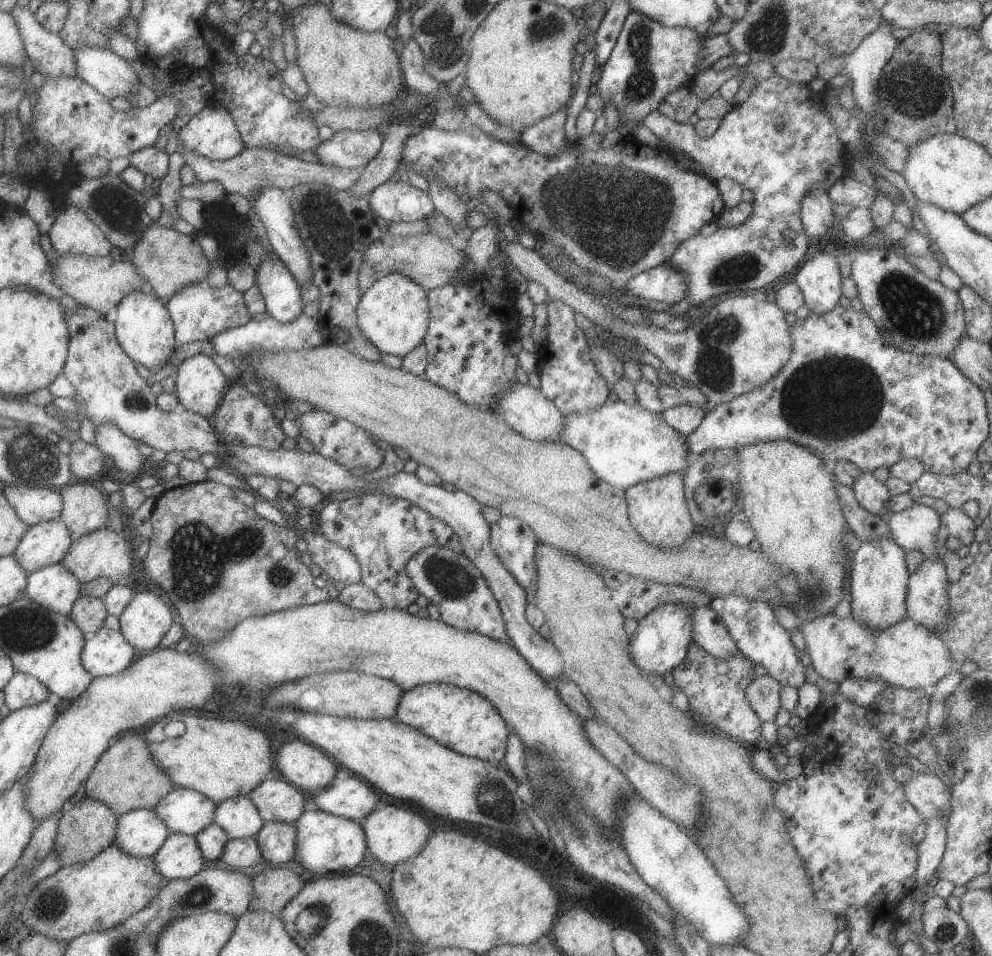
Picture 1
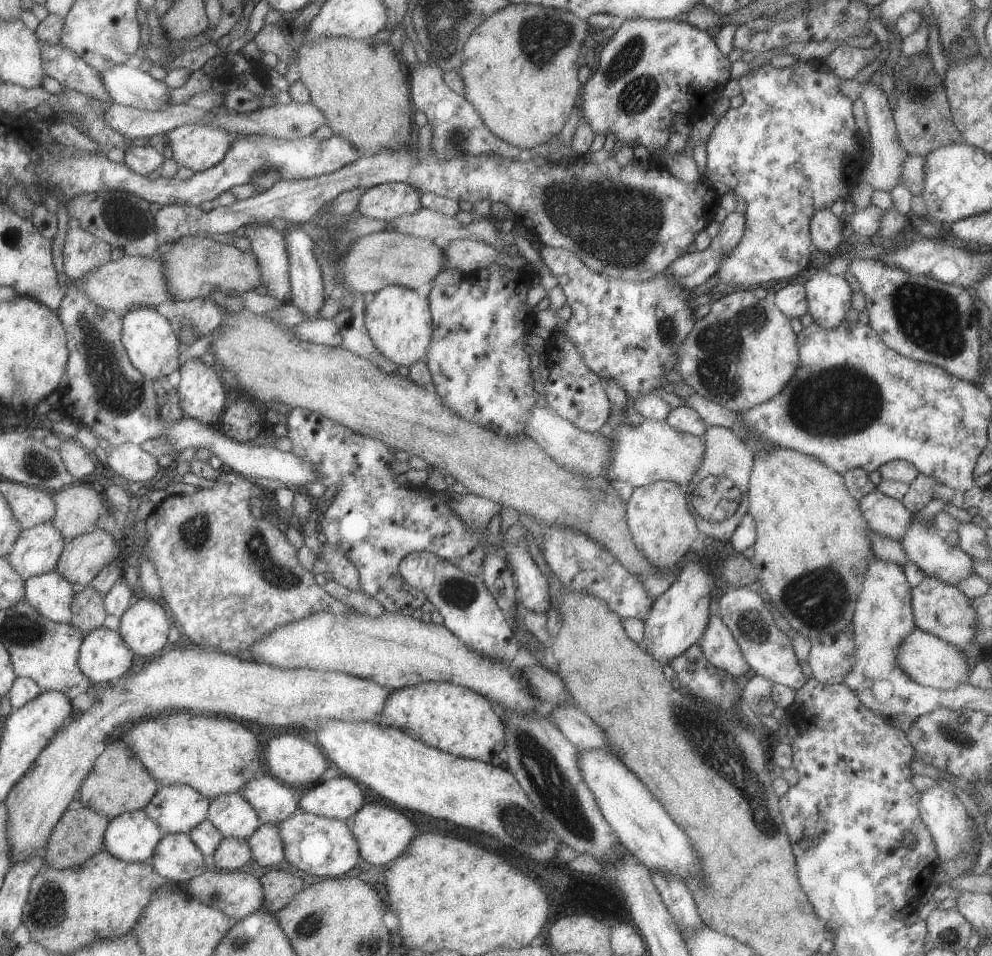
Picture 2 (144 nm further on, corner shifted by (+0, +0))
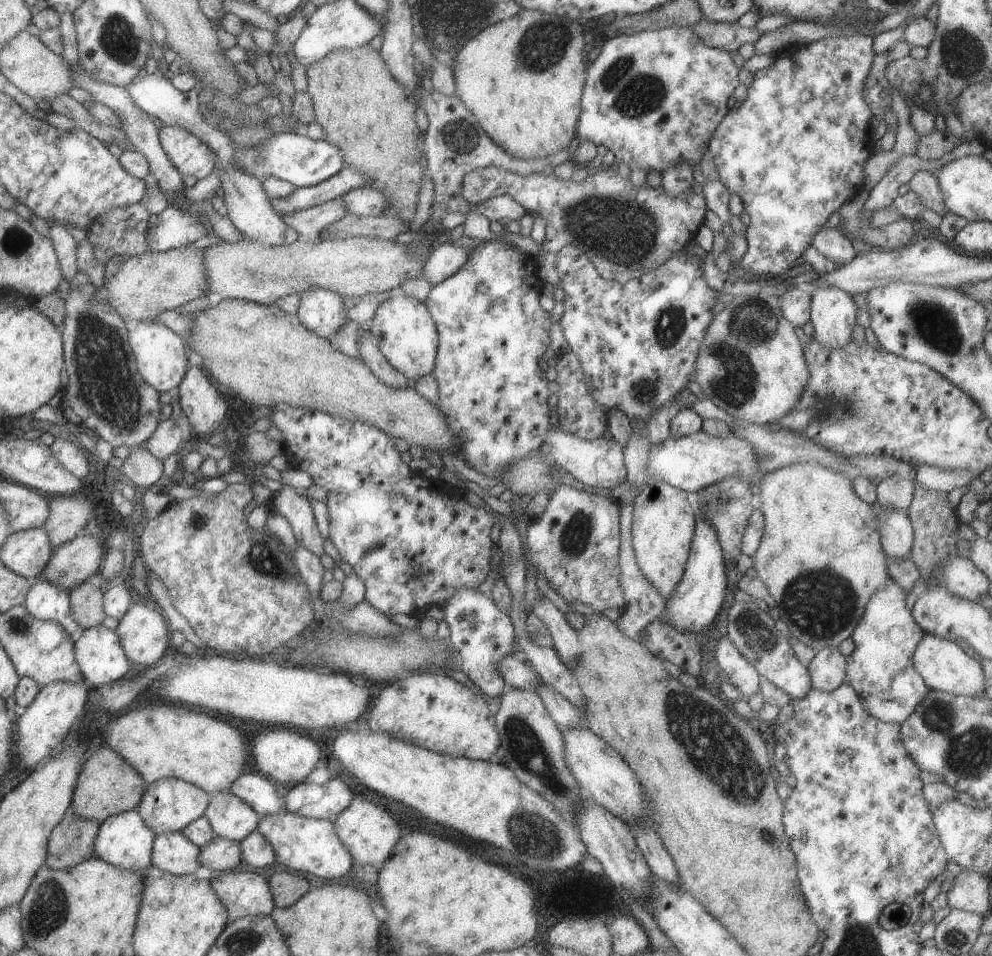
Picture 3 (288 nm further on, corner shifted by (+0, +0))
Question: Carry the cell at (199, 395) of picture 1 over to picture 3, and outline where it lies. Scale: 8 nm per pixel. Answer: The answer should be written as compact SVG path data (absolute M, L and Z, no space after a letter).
M189 366L183 380L177 386L181 412L189 420L193 436L215 434L225 418L225 400L219 396L215 382L199 366Z

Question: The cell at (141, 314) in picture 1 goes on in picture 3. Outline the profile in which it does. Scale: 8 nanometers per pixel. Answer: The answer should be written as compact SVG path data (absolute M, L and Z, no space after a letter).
M141 320L135 324L133 330L127 332L127 342L129 342L129 348L135 356L135 362L137 362L137 370L141 374L141 378L151 384L159 394L169 390L169 392L175 392L179 382L183 380L185 372L189 370L189 364L187 364L187 344L181 336L173 334L169 328L165 328L163 324L159 324L157 320Z

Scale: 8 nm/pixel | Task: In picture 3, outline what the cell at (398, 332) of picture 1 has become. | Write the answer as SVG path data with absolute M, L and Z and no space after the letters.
M401 290L393 292L385 302L381 302L371 318L369 332L373 334L373 342L377 344L379 352L387 358L387 362L399 370L411 384L417 378L423 378L433 372L435 358L437 358L437 326L425 306L425 302L403 294Z

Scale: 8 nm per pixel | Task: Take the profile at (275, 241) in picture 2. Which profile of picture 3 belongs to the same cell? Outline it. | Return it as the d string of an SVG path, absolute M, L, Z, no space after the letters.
M137 74L127 86L125 86L129 98L133 98L133 104L137 108L141 108L145 114L149 114L151 118L159 118L163 122L163 126L179 126L185 128L187 132L199 136L213 152L217 158L217 168L219 176L221 176L221 188L223 188L223 200L225 200L225 214L227 218L233 222L233 226L243 234L243 238L249 238L251 242L263 244L263 246L289 246L295 240L299 240L299 234L289 228L283 218L271 208L269 198L265 196L265 192L261 190L261 180L255 176L245 174L243 170L239 170L233 162L233 142L227 134L223 134L221 130L213 128L207 120L203 120L203 116L199 114L201 104L197 102L197 88L191 88L189 92L179 92L169 84L167 76L161 74Z

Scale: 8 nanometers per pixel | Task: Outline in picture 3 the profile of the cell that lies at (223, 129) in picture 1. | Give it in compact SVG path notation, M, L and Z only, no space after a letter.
M163 126L159 130L159 140L169 156L171 164L183 174L203 180L209 172L217 168L215 152L195 134L179 126Z

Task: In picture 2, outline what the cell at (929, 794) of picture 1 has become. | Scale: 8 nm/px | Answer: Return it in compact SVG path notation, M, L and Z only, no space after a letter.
M935 786L935 788L929 788L929 790L921 792L921 796L919 796L919 816L921 816L923 824L927 826L927 830L933 836L939 860L953 860L965 848L969 850L975 844L971 840L973 834L971 834L969 814L965 812L965 806L959 802L959 798L953 794L953 790L949 792L945 788L941 788L941 786Z

